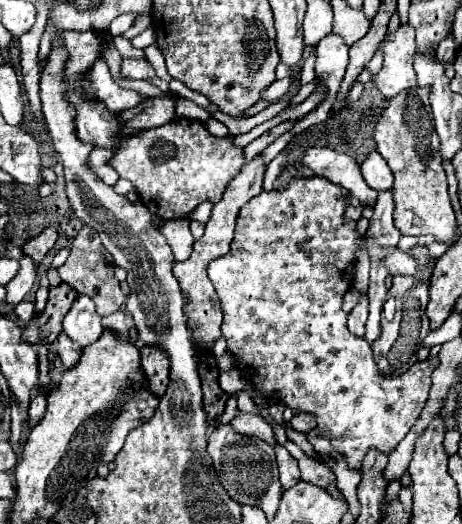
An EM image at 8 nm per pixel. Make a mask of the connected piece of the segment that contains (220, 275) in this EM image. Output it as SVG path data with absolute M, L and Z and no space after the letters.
M311 176L311 178L291 178L289 186L279 192L279 190L271 190L271 192L261 192L259 196L255 196L253 200L249 200L239 216L237 216L237 228L235 228L235 236L231 242L231 250L223 256L217 258L213 262L209 262L209 278L217 290L217 296L221 300L221 310L223 310L223 324L221 324L221 332L227 340L227 350L233 354L235 358L235 366L239 368L241 376L249 380L251 386L255 386L267 402L279 402L289 406L291 410L297 412L307 412L313 414L317 420L317 430L321 436L331 440L331 446L335 452L339 452L343 456L343 460L347 462L347 466L351 470L361 470L363 458L371 448L377 448L379 452L383 452L385 456L389 456L397 444L405 438L405 434L409 432L409 428L415 424L417 416L421 414L427 396L429 396L429 388L431 388L431 372L435 370L435 364L439 362L437 358L427 358L423 362L415 362L407 372L397 374L397 376L385 376L379 372L377 362L373 360L373 352L371 352L371 344L365 338L359 338L355 334L351 334L347 330L345 324L345 312L341 310L343 304L343 296L345 292L353 286L353 274L355 274L355 264L357 264L357 256L361 252L367 252L367 242L371 240L367 234L359 234L357 230L357 222L355 220L345 220L345 210L347 210L347 196L343 192L343 188L339 188L339 184L333 184L329 180L319 180L319 176Z

